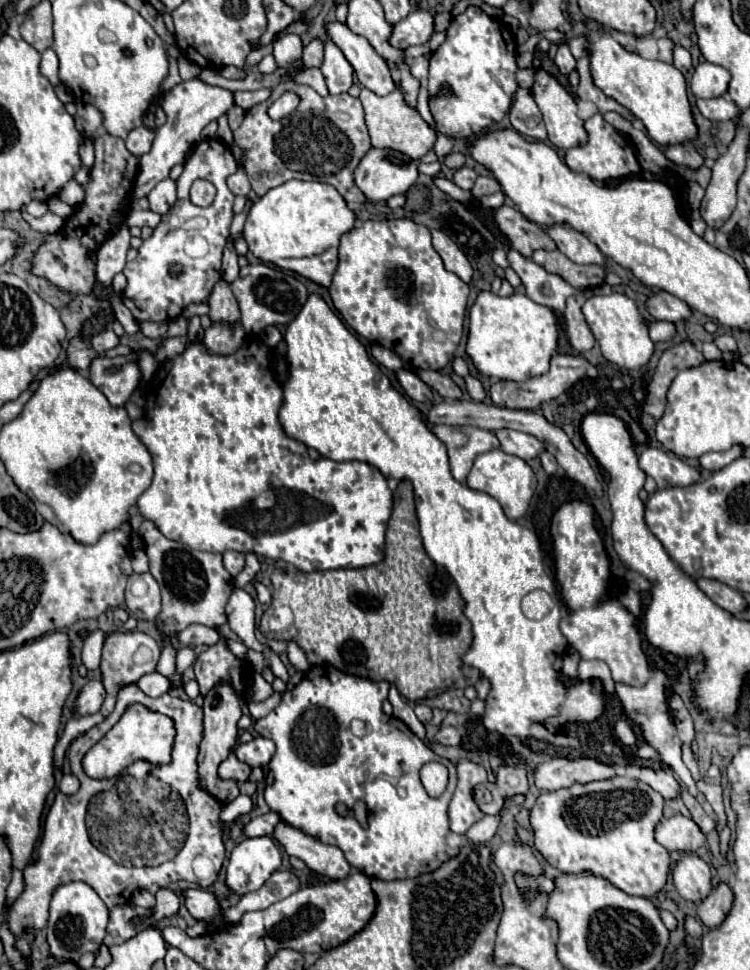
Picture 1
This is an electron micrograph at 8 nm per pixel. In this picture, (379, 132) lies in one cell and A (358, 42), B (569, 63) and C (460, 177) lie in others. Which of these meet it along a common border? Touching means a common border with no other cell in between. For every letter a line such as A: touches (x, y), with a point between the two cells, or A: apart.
A: touches (378, 94)
B: apart
C: apart

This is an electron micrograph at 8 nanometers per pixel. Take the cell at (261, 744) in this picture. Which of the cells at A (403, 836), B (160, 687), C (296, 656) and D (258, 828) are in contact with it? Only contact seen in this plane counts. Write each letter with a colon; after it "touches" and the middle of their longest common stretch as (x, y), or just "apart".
A: touches (274, 745)
B: apart
C: apart
D: apart

